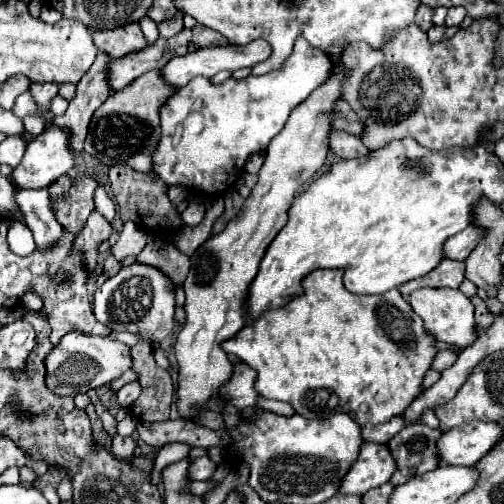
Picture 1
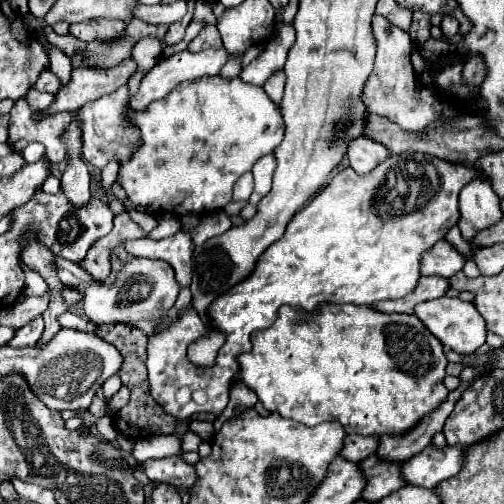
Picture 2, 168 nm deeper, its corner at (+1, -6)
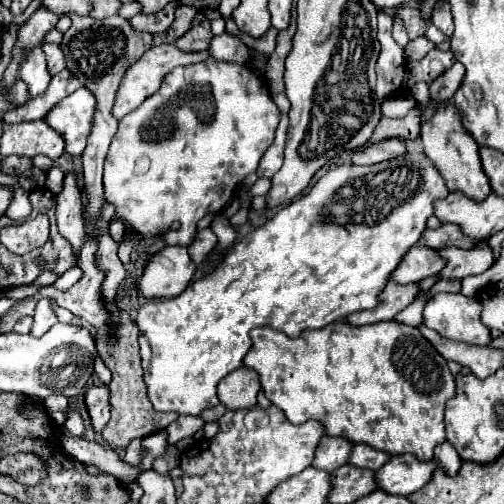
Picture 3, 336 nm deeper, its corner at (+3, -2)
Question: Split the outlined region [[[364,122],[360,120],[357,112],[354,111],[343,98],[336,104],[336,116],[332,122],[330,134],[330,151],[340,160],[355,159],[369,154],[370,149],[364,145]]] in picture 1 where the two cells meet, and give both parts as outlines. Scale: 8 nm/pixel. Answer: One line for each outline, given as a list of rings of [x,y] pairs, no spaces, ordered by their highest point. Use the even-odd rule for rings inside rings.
[[[340,98],[336,104],[336,116],[334,122],[332,122],[332,128],[334,130],[345,130],[346,133],[362,137],[364,126],[363,120],[360,120],[359,115],[352,109],[351,105]]]
[[[332,130],[330,134],[330,151],[340,160],[355,159],[369,154],[370,149],[364,145],[362,137],[356,137],[345,130]]]

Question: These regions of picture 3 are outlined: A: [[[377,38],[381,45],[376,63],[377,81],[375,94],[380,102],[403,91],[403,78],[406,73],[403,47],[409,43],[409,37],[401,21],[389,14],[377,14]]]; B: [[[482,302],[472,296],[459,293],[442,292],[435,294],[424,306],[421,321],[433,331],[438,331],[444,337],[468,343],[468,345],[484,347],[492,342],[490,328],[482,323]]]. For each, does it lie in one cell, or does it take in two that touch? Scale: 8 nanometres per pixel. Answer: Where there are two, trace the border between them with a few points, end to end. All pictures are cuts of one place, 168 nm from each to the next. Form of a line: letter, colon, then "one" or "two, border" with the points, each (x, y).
A: two, border (393, 18), (392, 36), (402, 47)
B: one

